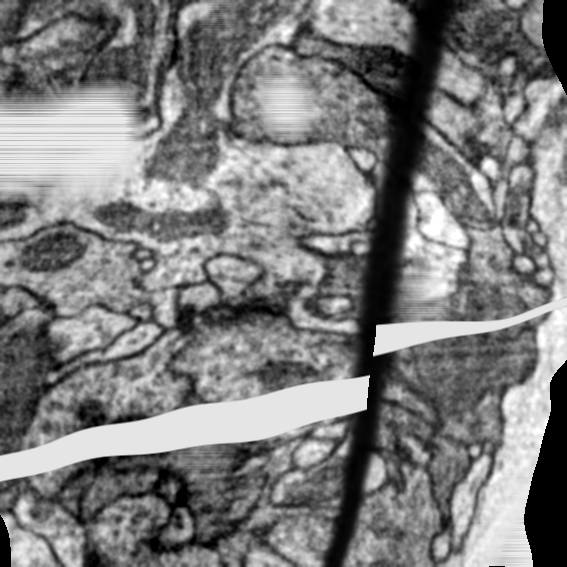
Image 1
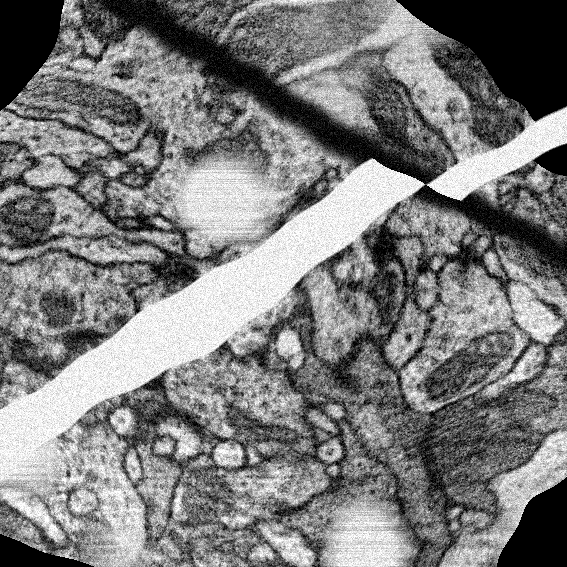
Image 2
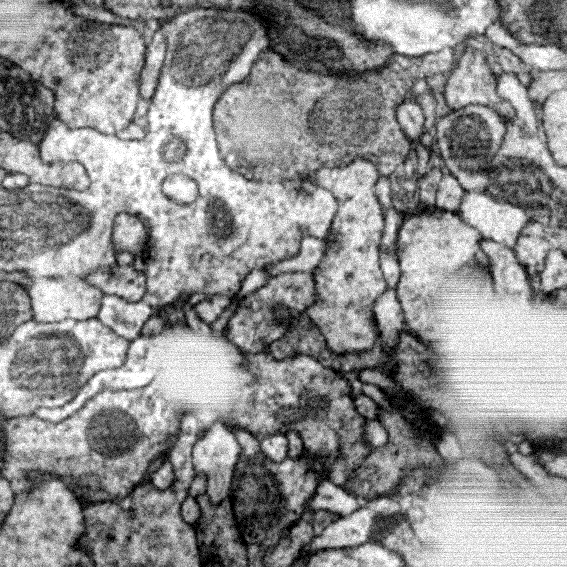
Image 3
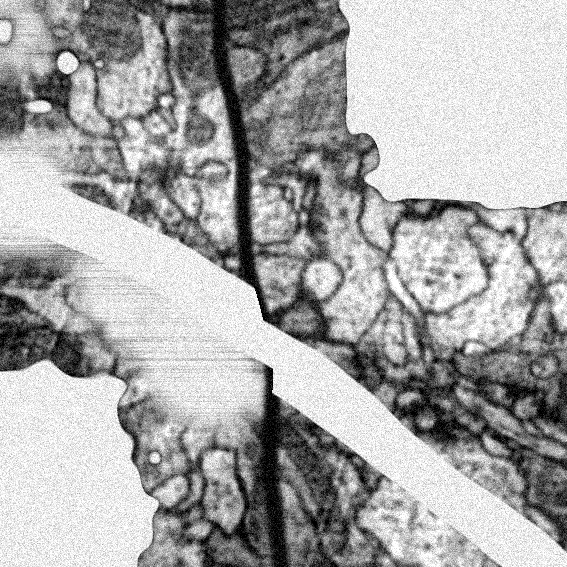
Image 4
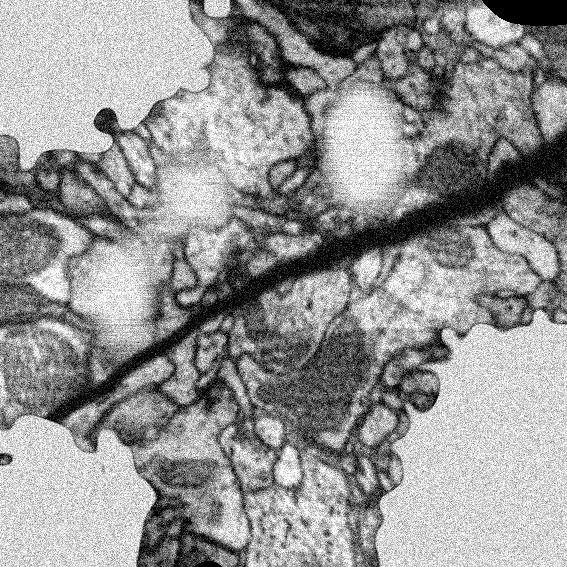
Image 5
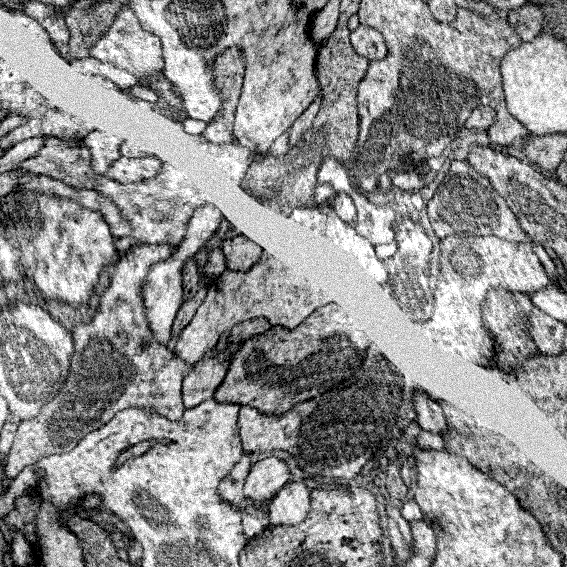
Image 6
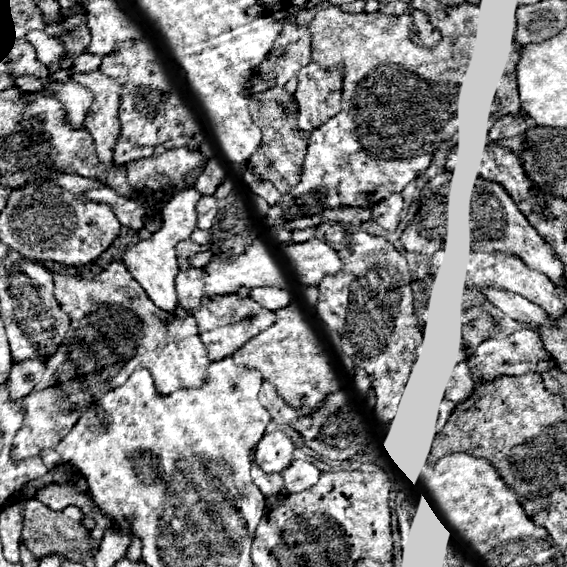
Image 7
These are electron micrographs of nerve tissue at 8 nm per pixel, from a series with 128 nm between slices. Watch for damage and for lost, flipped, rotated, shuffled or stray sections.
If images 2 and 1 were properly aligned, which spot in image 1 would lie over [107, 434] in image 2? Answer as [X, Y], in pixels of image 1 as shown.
[157, 508]

